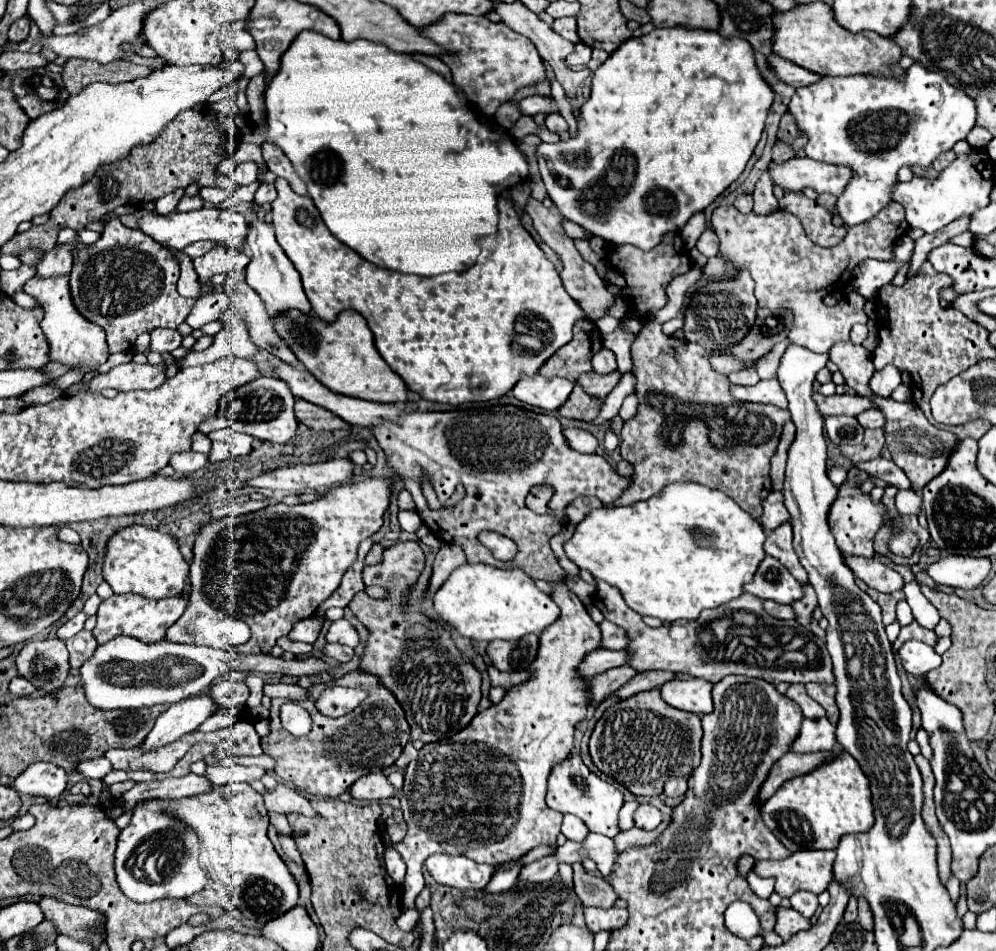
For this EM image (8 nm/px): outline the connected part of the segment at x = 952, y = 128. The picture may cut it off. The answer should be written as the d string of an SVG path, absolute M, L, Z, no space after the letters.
M912 64L902 78L854 74L824 76L820 82L796 88L788 104L798 130L808 136L806 156L852 170L852 178L838 200L838 214L846 226L874 218L892 202L902 166L928 168L952 146L966 138L976 122L976 104L940 74Z

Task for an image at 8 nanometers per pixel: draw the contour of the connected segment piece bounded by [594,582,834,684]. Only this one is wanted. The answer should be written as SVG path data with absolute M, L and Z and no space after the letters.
M598 582L594 604L606 620L626 630L626 666L636 672L672 670L676 674L684 672L708 682L718 682L728 674L762 678L772 684L834 682L832 660L822 638L798 620L772 618L764 610L762 600L746 592L720 608L702 610L696 620L676 620L672 624L662 624L660 628L646 626L642 616L624 602L620 590L606 582Z

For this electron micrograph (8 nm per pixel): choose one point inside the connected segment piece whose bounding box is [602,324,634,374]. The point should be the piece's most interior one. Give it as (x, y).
(619, 341)

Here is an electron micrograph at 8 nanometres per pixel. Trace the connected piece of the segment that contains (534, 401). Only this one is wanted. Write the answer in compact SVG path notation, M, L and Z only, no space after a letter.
M522 374L516 386L512 388L512 394L530 406L550 412L550 410L558 410L564 404L564 400L572 392L572 386L574 382L568 382L566 378L560 376L544 378L542 374L534 374L534 376Z

